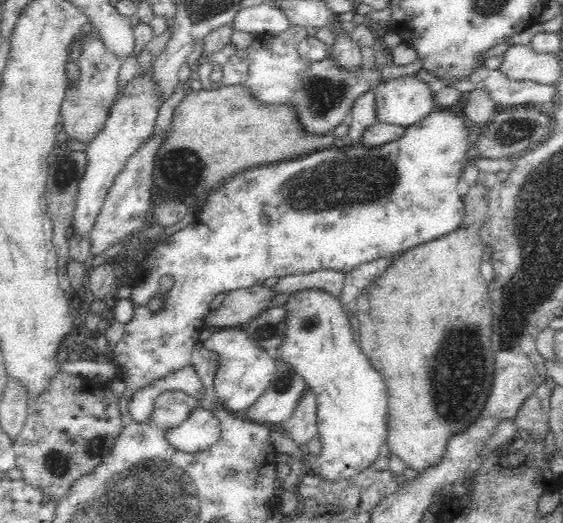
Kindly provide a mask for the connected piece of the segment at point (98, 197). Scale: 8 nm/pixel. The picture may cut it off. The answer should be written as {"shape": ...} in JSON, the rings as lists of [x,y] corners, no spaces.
{"shape":[[[153,66],[138,71],[123,85],[120,97],[110,108],[109,116],[101,132],[86,145],[87,166],[83,180],[79,182],[79,196],[73,212],[74,230],[81,238],[92,232],[104,204],[108,188],[125,166],[127,159],[140,144],[153,133],[161,105],[165,102],[163,89],[155,81]]]}

